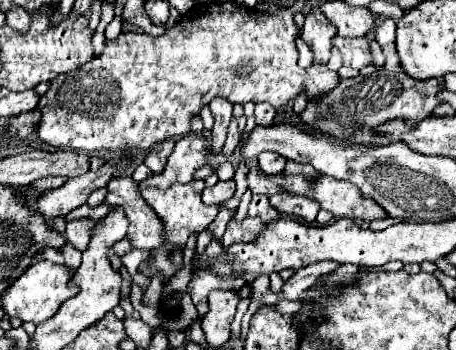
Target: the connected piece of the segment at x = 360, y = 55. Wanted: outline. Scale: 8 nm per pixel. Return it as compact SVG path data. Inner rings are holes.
M334 36L332 44L342 52L344 58L344 66L352 66L356 70L368 66L372 62L372 54L368 48L368 40L366 38L342 38L342 36Z

